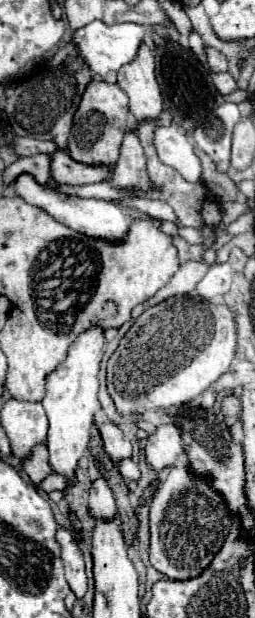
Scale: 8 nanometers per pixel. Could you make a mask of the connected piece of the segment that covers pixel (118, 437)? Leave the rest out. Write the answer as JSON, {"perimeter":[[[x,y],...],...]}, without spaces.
{"perimeter":[[[112,423],[100,425],[100,435],[104,441],[104,449],[110,455],[110,459],[118,465],[122,459],[132,457],[132,443],[126,439],[122,429]]]}

